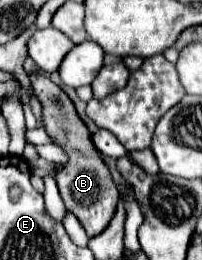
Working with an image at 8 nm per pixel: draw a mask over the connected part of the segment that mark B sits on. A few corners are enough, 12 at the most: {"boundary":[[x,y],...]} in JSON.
{"boundary":[[31,73],[45,131],[69,155],[57,181],[87,235],[105,231],[119,189],[63,89]]}

